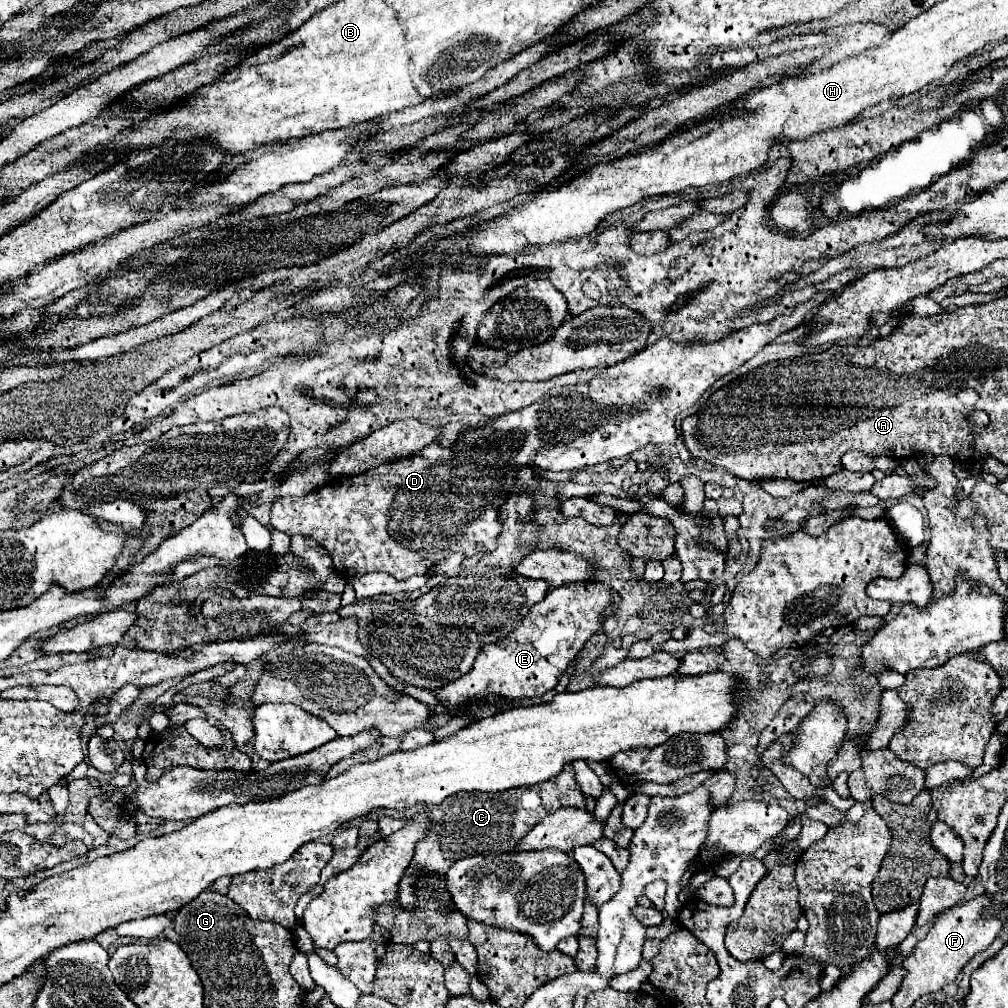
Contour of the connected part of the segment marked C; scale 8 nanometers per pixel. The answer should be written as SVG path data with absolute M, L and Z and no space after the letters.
M569 764L557 776L553 776L553 778L549 778L545 782L533 784L533 786L511 788L511 790L497 792L497 794L491 794L491 796L479 794L479 792L463 792L463 794L449 796L447 800L443 800L443 804L435 804L435 806L427 804L423 808L423 812L429 816L429 828L427 828L425 836L417 842L415 856L413 856L413 862L415 862L413 876L403 876L403 880L399 884L399 902L401 902L401 906L403 908L415 908L415 892L411 888L413 888L413 880L415 880L415 876L419 872L445 874L447 868L453 862L457 862L459 858L465 858L465 856L475 856L475 854L499 856L503 852L513 852L517 848L517 844L533 830L535 824L539 824L547 814L551 814L551 812L555 812L555 810L559 810L563 806L579 806L579 808L585 806L583 792L575 784L575 776L573 776Z

